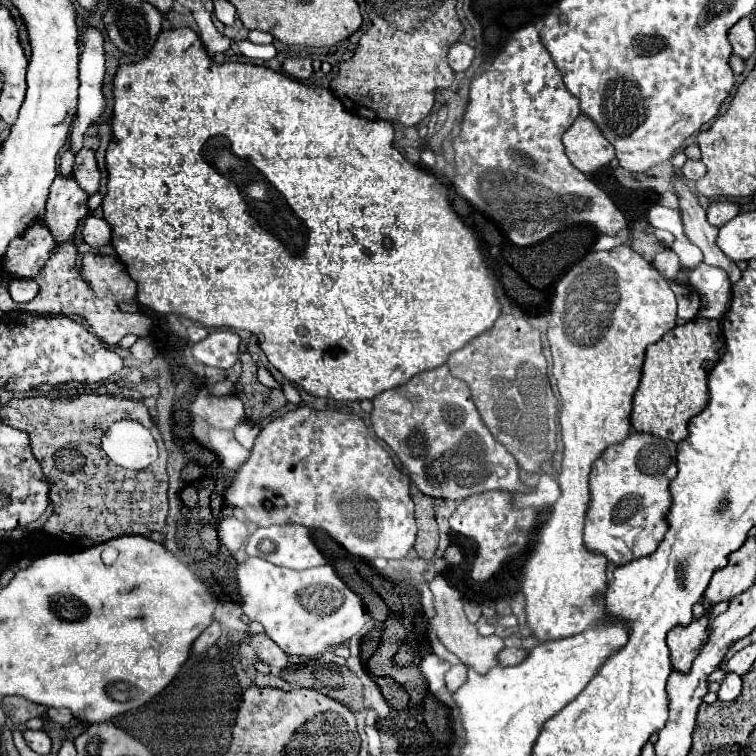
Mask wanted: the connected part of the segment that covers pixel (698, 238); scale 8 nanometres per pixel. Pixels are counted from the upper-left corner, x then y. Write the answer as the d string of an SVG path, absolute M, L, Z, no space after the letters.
M683 179L675 181L675 191L679 195L679 211L683 217L683 225L685 225L685 235L689 237L689 241L693 245L697 245L703 251L703 261L707 265L715 265L721 267L729 273L731 283L735 283L741 277L741 271L737 269L737 265L717 247L717 227L709 225L703 207L699 205L697 197L691 193L691 189L687 187L687 183Z

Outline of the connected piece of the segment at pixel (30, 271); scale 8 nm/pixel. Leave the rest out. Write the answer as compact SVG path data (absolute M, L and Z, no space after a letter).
M35 223L25 231L25 235L17 237L3 259L3 271L11 277L35 277L37 271L45 267L45 261L57 251L57 241L47 229L47 225Z

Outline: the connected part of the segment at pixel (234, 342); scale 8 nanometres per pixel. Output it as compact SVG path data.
M213 331L203 341L193 345L193 357L209 367L229 369L237 361L241 337L233 331Z

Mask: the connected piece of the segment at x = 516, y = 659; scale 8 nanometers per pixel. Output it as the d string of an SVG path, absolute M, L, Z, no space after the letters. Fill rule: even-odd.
M503 649L503 651L499 651L497 653L497 661L499 661L499 665L517 665L517 663L521 663L521 659L525 659L525 651L511 651L511 649Z

